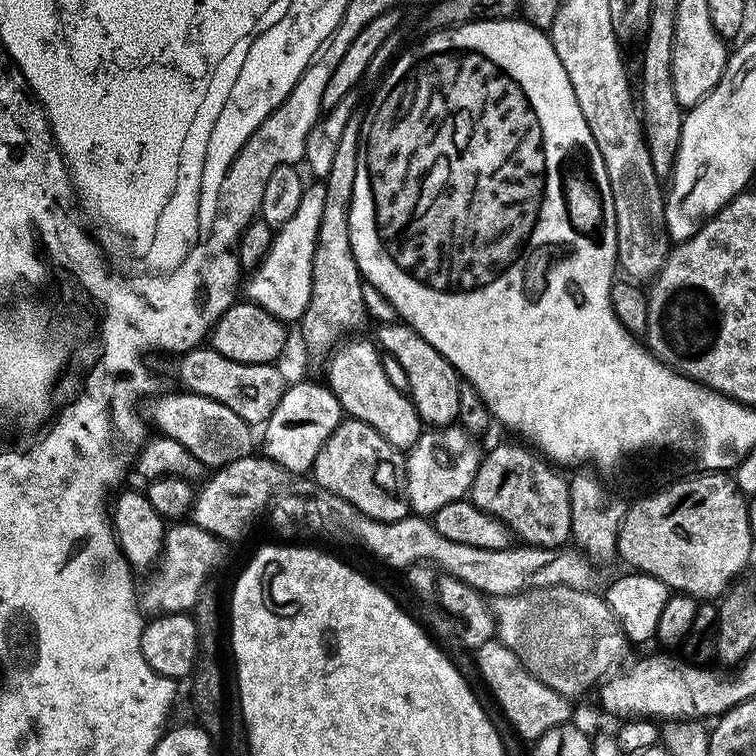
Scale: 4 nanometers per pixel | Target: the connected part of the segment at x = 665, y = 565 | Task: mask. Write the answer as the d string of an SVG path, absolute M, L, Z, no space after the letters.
M692 474L661 488L661 492L642 497L625 511L616 547L619 559L624 559L628 568L637 573L660 579L673 593L697 598L723 597L752 556L754 537L750 534L748 500L738 491L735 479L724 474Z

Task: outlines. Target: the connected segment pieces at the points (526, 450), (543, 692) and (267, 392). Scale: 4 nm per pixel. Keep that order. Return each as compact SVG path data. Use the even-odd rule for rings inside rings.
M500 444L487 449L473 480L471 502L478 510L506 525L509 533L520 539L517 541L537 550L563 549L572 535L569 477L564 477L560 473L563 471L549 463L539 451L520 444Z
M493 638L479 645L475 649L476 668L484 679L484 684L496 695L504 716L516 727L520 736L525 736L529 742L540 739L542 734L555 728L563 728L565 724L573 719L572 708L569 697L558 694L546 682L542 682L514 654L514 650L500 643L499 639Z
M211 346L192 348L179 357L180 365L176 368L176 376L180 379L179 386L184 392L192 392L194 395L205 396L216 402L228 406L251 426L262 426L274 414L278 402L282 398L286 387L286 379L279 372L276 364L247 364L246 362L234 362L222 354L218 354Z

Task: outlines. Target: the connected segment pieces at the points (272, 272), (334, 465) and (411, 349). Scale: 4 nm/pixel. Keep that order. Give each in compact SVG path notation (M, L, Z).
M312 182L298 202L298 210L290 222L286 222L272 237L272 251L260 263L259 268L247 277L244 292L251 303L257 304L274 318L285 322L299 322L310 302L311 267L313 265L315 242L318 238L319 223L322 221L322 208L325 205L326 190L323 183Z
M344 418L312 463L310 476L325 492L350 502L362 515L389 524L410 515L405 492L405 457L401 449L390 446L366 422Z
M403 322L388 323L381 323L377 327L381 328L377 330L375 339L379 347L395 358L402 370L406 370L409 382L407 393L411 396L421 420L428 426L455 425L459 414L459 386L462 383L460 373L450 361L442 358L442 354L438 354L438 350L434 350L434 346L430 346L430 342L426 342L426 338L422 338L422 334Z

